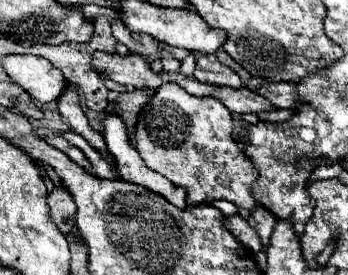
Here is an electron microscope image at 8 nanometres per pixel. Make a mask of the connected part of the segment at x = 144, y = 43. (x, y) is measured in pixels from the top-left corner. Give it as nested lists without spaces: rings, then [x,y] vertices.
[[[122,20],[112,22],[112,34],[118,42],[122,42],[134,54],[154,54],[160,48],[160,44],[156,40],[152,40],[150,36],[136,34],[136,32],[130,32],[128,28],[124,28]]]

